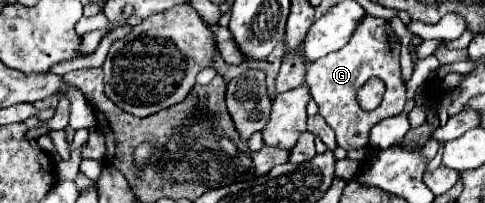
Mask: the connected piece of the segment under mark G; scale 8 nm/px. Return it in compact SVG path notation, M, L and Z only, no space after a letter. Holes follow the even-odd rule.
M366 16L366 20L362 20L362 24L356 28L346 48L324 56L322 60L310 62L306 72L306 84L318 104L318 112L336 132L338 146L348 152L366 148L372 126L388 116L400 114L406 104L406 86L400 76L400 40L384 18ZM374 76L386 84L386 92L382 104L376 110L368 112L358 108L356 94Z

